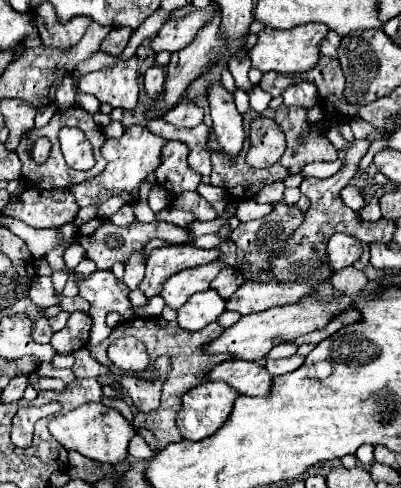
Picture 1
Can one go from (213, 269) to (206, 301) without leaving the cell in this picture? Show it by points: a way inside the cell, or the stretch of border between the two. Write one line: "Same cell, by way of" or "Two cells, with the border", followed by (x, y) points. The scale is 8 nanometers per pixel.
Two cells, with the border (178, 311), (193, 294), (206, 292), (210, 289)

